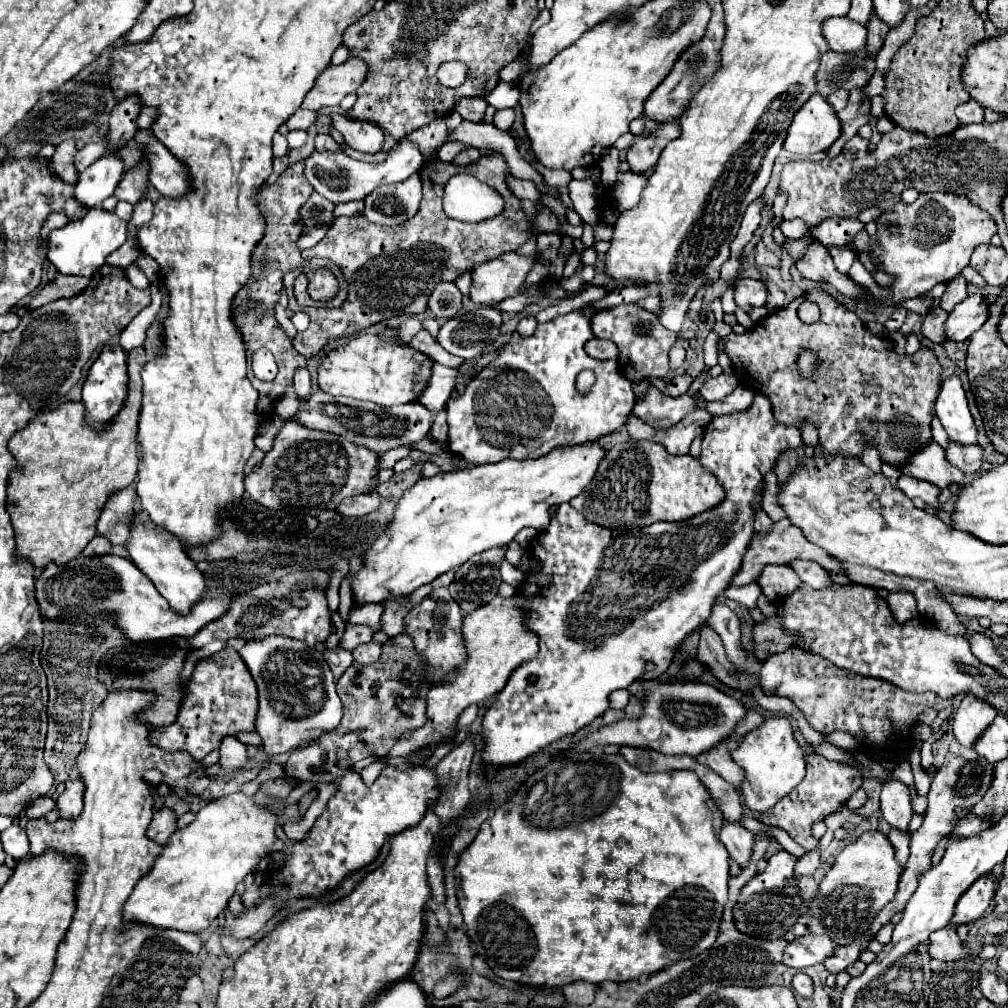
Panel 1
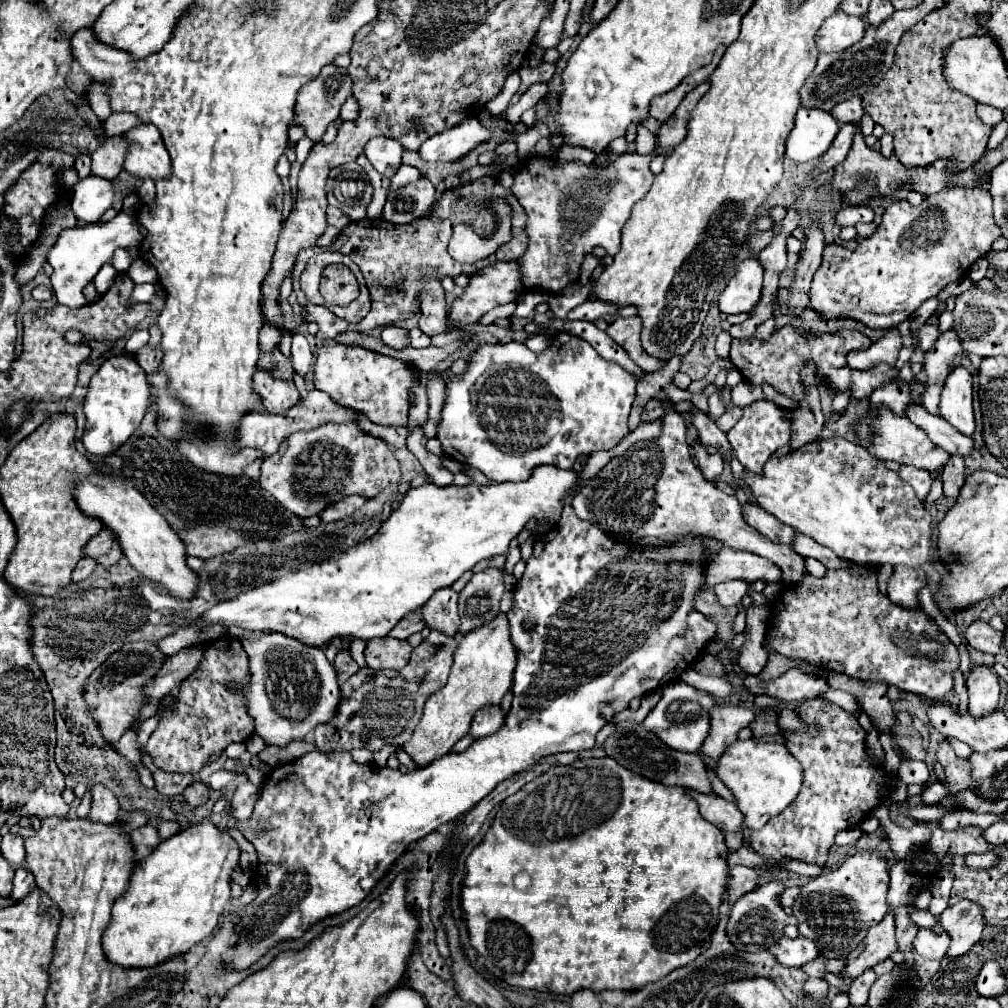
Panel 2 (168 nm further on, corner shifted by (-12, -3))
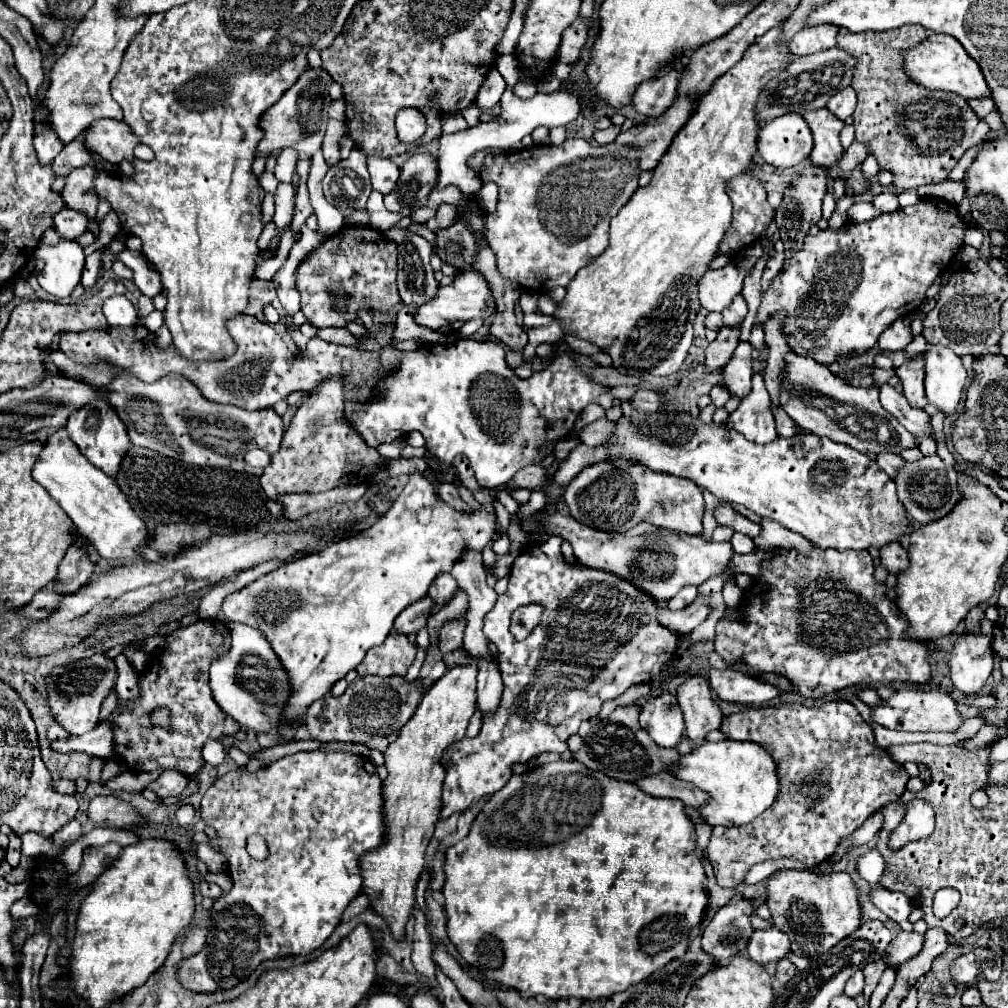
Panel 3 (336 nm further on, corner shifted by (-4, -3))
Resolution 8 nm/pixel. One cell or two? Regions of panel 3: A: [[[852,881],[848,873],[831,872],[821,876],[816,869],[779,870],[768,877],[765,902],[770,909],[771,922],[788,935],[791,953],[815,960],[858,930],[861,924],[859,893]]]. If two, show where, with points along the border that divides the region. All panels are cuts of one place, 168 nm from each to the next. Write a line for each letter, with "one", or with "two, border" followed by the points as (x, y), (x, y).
A: one

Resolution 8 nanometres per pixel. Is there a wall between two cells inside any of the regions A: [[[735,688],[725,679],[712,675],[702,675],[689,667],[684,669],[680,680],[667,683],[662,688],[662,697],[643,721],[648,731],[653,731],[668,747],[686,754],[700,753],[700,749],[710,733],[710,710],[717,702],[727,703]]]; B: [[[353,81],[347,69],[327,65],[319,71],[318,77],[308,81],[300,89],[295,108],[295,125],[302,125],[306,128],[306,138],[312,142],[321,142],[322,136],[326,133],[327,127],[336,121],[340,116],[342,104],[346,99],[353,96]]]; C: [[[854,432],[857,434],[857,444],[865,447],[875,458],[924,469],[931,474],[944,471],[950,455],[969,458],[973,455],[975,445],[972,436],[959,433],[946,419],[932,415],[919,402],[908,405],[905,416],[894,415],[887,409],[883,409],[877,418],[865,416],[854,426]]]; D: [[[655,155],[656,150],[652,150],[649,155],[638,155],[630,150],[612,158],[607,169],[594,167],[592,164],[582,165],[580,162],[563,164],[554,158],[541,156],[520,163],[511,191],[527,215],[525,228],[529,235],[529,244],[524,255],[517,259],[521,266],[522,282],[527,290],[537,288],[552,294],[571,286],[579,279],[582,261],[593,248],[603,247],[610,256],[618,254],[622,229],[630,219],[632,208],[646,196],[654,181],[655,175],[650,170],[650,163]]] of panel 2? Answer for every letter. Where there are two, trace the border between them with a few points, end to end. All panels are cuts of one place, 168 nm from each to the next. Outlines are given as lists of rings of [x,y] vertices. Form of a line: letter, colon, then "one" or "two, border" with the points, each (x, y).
A: two, border (680, 680), (691, 684), (695, 688), (705, 690), (717, 701)
B: one
C: two, border (905, 416), (915, 425), (919, 426), (937, 446), (940, 446), (949, 455)
D: one

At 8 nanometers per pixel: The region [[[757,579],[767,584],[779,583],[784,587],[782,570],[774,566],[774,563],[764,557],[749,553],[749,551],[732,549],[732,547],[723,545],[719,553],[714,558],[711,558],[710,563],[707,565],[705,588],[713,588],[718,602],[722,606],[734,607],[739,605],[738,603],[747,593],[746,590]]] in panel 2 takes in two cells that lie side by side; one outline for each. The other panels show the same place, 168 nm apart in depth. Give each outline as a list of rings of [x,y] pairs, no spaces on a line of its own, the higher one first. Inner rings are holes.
[[[723,545],[707,565],[705,588],[714,588],[716,584],[732,579],[745,580],[749,584],[758,579],[767,584],[779,583],[784,587],[782,570],[774,563],[749,551]]]
[[[732,579],[731,581],[725,581],[723,583],[718,583],[714,586],[713,590],[718,602],[722,606],[734,607],[738,606],[744,595],[746,595],[746,590],[751,587],[751,584],[747,583],[745,580]]]

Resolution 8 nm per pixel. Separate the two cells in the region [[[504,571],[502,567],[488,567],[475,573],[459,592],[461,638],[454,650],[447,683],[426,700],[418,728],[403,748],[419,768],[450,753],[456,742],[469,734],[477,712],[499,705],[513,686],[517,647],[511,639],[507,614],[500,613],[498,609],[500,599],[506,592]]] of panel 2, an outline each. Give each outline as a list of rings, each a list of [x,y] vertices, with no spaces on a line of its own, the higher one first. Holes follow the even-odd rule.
[[[488,567],[475,573],[459,592],[460,633],[487,625],[497,615],[506,592],[504,571],[502,567]]]
[[[498,612],[487,625],[465,634],[460,633],[460,636],[446,685],[426,700],[418,728],[404,744],[404,751],[410,754],[419,768],[426,767],[435,759],[450,753],[456,742],[469,734],[470,725],[477,712],[499,705],[513,686],[517,647],[511,639],[506,613]]]

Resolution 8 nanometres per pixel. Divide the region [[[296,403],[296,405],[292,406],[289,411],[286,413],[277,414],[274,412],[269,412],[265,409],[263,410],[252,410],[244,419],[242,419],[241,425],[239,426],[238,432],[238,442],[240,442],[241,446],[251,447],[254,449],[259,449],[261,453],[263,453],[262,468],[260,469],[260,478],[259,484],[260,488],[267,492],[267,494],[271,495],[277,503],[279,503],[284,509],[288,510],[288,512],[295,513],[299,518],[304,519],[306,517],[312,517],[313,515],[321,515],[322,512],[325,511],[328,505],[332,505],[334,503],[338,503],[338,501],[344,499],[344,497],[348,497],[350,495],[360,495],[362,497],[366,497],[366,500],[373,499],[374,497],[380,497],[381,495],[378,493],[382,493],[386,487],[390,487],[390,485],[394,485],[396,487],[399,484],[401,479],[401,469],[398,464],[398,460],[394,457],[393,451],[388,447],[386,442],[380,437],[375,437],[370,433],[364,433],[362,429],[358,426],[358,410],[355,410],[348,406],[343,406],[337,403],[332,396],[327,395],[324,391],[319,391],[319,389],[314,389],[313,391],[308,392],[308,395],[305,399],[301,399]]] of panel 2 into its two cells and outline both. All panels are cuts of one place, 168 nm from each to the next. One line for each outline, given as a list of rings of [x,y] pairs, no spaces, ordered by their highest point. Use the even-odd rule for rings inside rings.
[[[314,389],[308,392],[305,399],[301,399],[292,406],[286,413],[277,414],[263,410],[252,410],[244,419],[242,419],[239,426],[238,442],[241,446],[259,449],[263,456],[274,455],[278,451],[280,444],[298,431],[311,431],[321,427],[327,423],[348,424],[358,423],[358,410],[348,406],[343,406],[337,403],[332,396],[327,395],[324,391]]]
[[[327,423],[311,431],[298,431],[290,435],[281,444],[274,455],[263,457],[260,469],[260,488],[271,495],[288,512],[295,513],[299,518],[321,515],[328,505],[350,495],[360,495],[366,500],[380,497],[386,487],[396,487],[401,479],[401,469],[393,451],[380,437],[364,433],[358,424]]]

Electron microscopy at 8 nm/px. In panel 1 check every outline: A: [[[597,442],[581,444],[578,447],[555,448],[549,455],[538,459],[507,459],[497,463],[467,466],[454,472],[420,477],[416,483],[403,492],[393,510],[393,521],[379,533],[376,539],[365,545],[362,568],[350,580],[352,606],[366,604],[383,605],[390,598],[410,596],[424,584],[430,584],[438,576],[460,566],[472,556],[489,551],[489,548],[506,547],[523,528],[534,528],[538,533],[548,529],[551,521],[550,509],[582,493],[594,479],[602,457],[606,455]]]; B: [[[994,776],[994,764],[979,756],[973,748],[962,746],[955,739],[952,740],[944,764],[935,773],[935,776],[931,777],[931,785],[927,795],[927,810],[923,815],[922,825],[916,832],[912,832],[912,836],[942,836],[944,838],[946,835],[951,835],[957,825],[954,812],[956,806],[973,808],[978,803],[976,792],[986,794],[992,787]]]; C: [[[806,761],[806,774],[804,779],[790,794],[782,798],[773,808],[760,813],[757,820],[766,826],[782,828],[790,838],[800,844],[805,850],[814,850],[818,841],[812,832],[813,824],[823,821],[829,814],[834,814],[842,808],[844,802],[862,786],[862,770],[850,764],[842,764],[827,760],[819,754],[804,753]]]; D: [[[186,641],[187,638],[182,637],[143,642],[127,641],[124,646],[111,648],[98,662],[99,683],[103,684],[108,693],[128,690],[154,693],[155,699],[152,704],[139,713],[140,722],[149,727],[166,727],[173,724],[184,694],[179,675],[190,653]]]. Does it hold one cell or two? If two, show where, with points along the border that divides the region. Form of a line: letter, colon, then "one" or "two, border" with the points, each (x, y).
A: one
B: one
C: one
D: one

